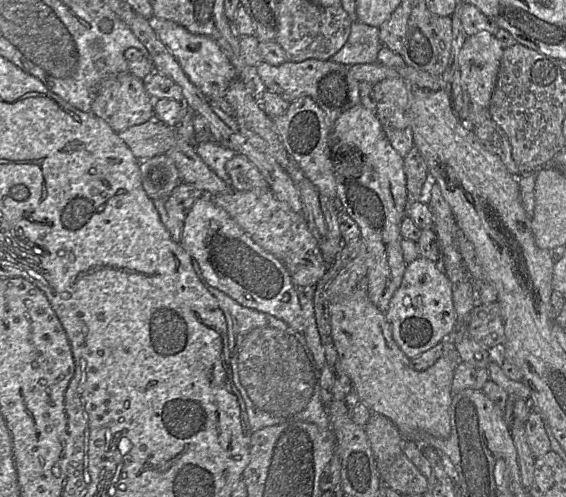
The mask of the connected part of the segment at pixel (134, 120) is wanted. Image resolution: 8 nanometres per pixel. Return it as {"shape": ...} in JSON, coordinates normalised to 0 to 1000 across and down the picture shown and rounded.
{"shape":[[[221,145],[182,167],[157,225],[184,241],[208,268],[228,256],[269,241],[272,237],[270,215],[272,201],[260,187],[254,161],[230,145]]]}

